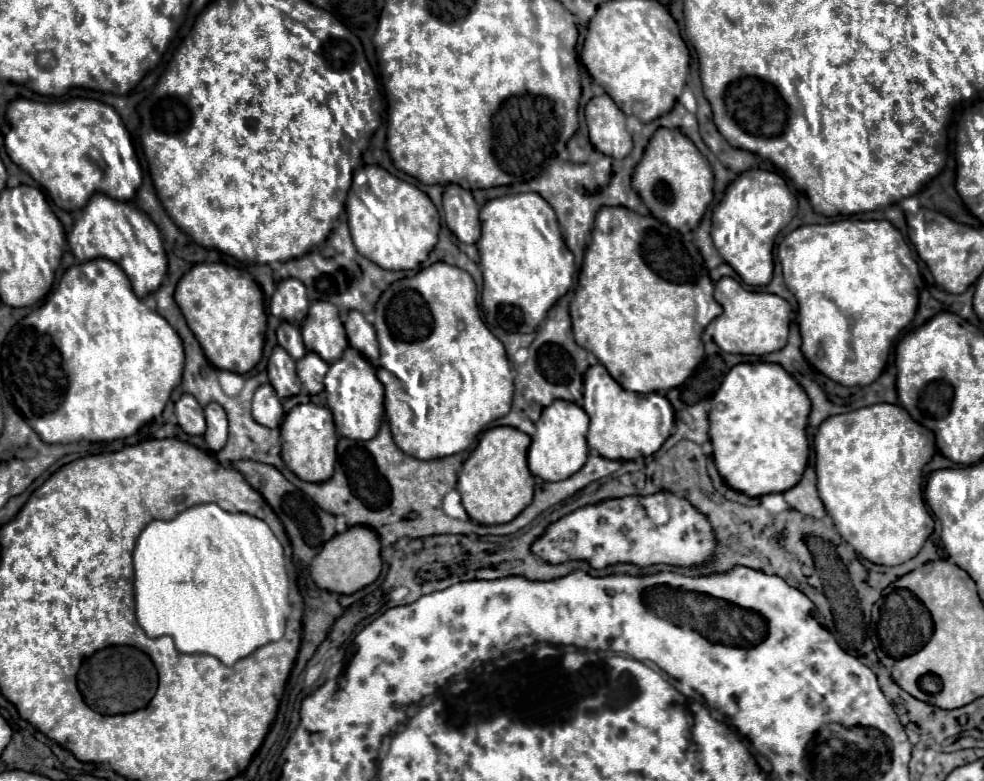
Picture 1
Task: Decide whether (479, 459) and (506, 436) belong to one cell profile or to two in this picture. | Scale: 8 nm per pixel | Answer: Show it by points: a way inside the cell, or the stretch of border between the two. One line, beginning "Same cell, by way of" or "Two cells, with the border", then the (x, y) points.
Same cell, by way of (489, 436)

